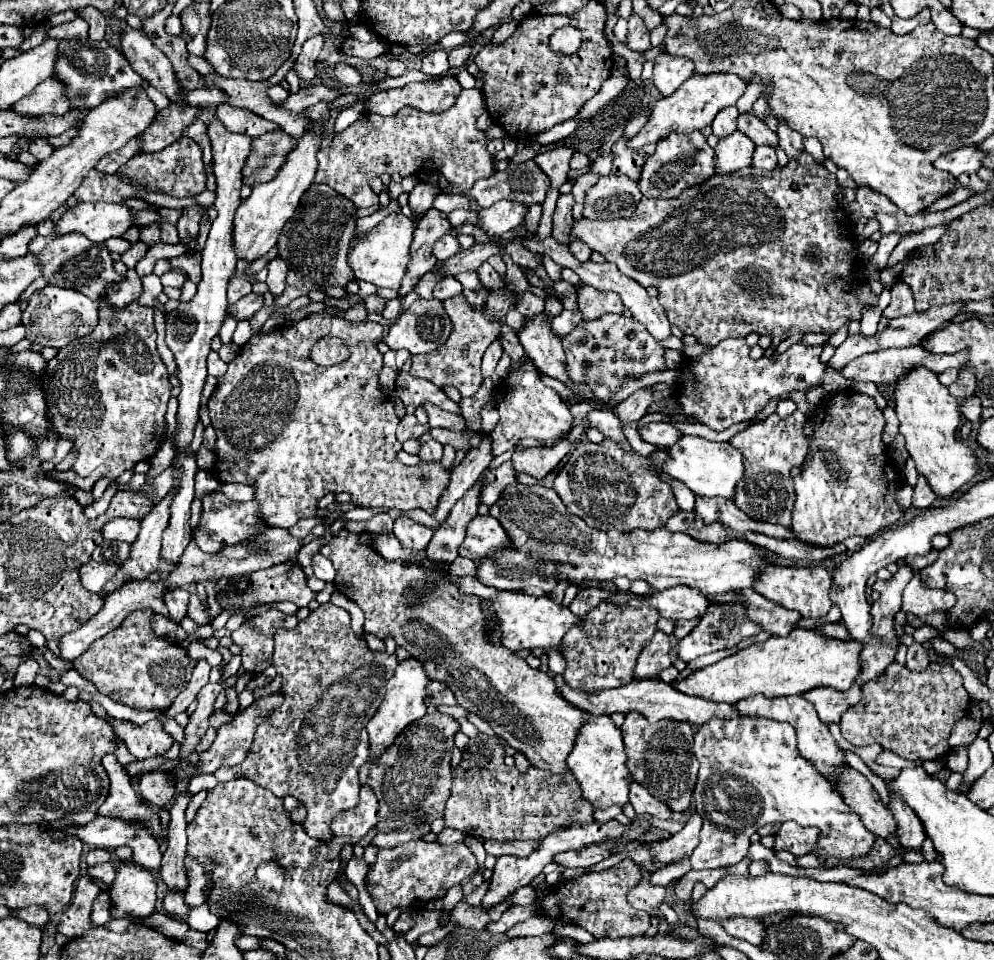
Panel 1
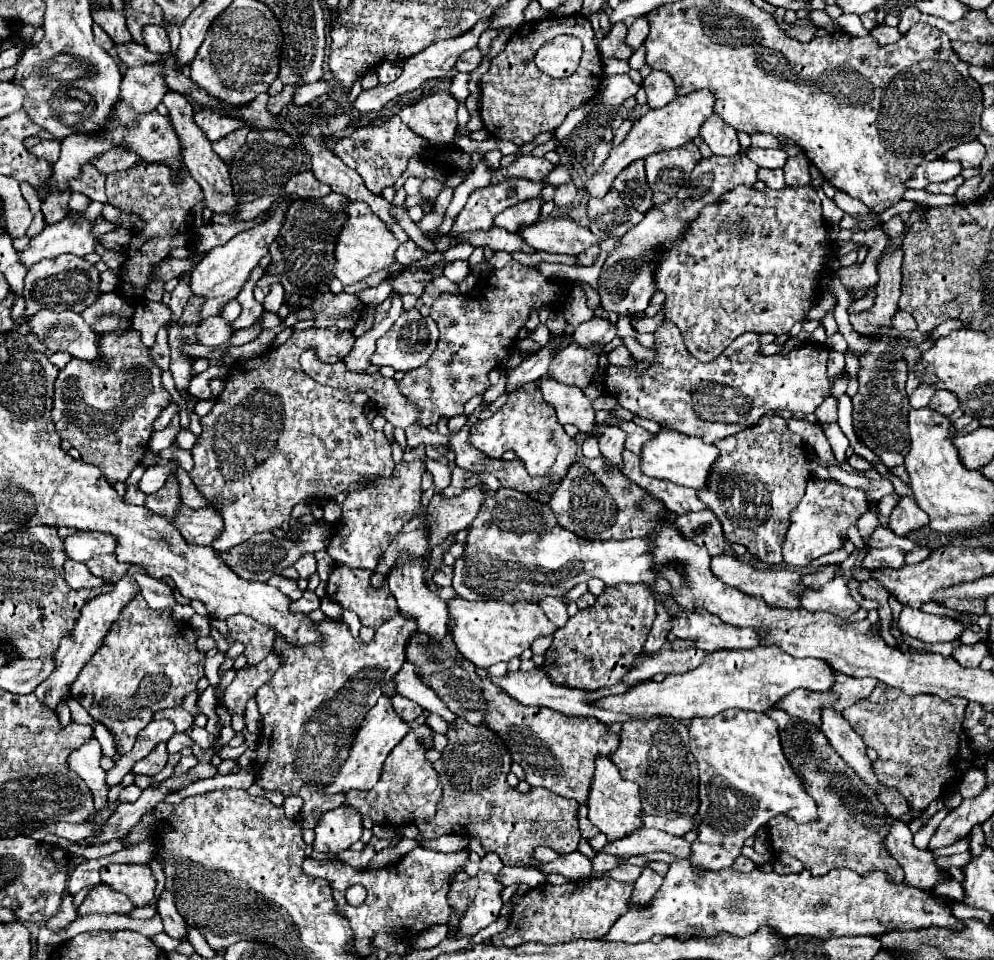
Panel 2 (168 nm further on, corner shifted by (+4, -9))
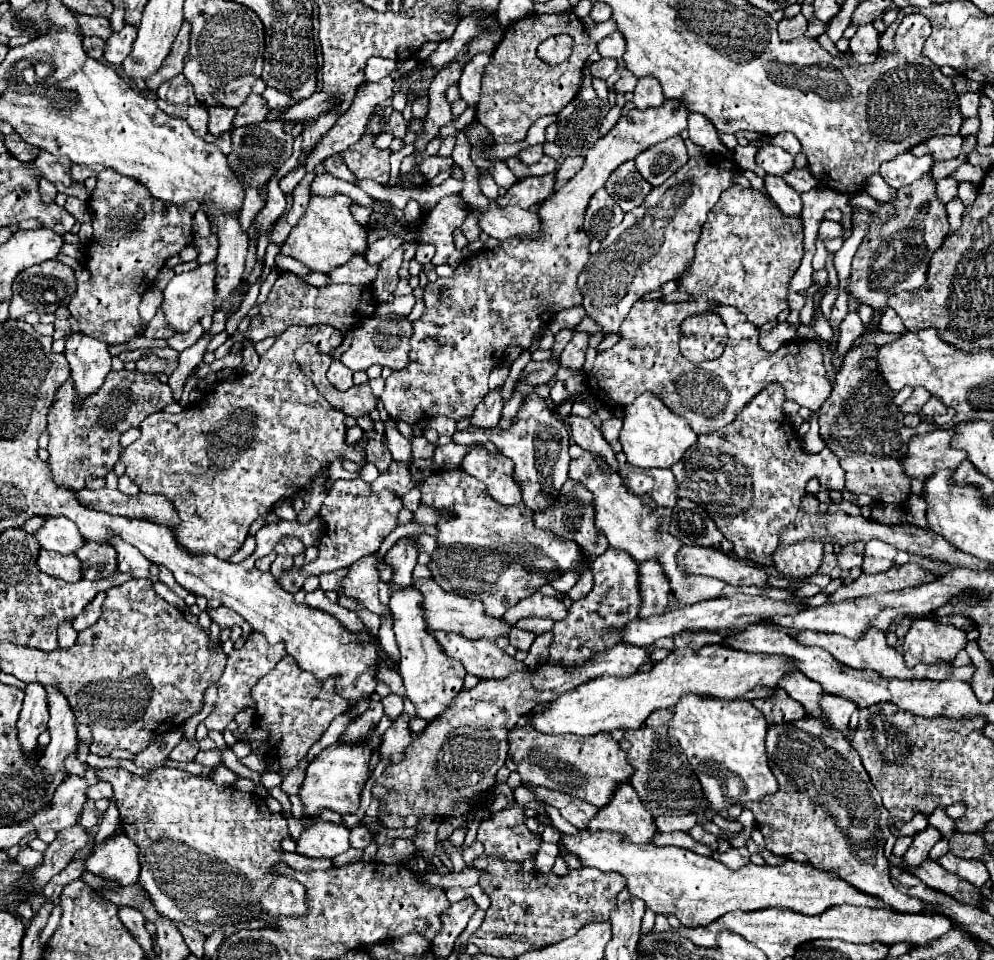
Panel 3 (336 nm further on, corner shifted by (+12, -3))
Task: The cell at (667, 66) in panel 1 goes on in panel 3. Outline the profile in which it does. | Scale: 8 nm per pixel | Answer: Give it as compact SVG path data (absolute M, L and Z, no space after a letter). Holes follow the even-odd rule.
M641 77L635 91L633 91L633 103L637 109L649 109L659 107L665 101L661 93L661 85L653 81L653 77Z

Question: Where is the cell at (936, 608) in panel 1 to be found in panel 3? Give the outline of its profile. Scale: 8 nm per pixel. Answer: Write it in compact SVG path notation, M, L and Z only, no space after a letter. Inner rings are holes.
M915 617L903 643L903 657L907 667L919 663L951 663L953 657L965 649L967 637L955 625L935 623L927 617Z

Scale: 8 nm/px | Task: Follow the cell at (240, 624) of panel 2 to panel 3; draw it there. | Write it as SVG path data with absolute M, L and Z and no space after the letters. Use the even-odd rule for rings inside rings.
M217 607L217 609L211 609L209 611L209 617L211 617L211 621L215 621L219 627L235 627L235 625L239 625L241 629L243 629L243 635L245 637L249 637L251 635L251 627L245 623L245 619L241 619L237 613L233 613L231 609L227 609L227 607Z

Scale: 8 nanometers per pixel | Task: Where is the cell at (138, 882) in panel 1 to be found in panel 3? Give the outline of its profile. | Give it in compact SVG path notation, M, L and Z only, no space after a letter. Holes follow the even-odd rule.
M117 831L91 847L85 867L101 879L119 881L121 885L135 885L141 869L137 855L137 845L125 833Z

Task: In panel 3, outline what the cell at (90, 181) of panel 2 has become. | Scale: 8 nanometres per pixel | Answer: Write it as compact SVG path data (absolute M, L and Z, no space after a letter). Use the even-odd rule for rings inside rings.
M41 151L33 161L31 167L37 169L37 175L47 181L61 181L63 185L73 185L69 177L69 165L71 161L65 161L65 157L53 157L51 153Z

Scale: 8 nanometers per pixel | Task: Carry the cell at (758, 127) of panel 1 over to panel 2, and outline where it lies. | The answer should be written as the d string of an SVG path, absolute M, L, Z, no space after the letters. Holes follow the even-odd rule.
M745 147L743 153L753 161L757 163L759 167L767 167L767 169L777 169L777 167L783 167L785 165L785 159L787 159L787 153L781 151L781 149L761 149L761 147Z

